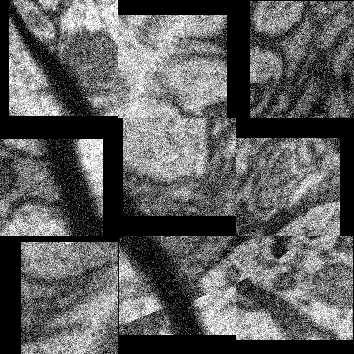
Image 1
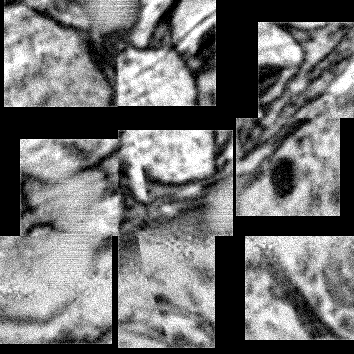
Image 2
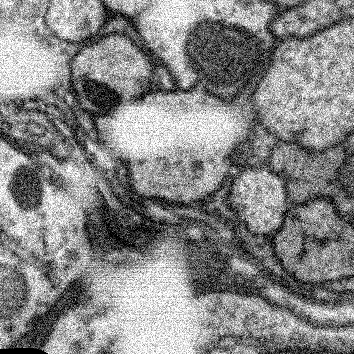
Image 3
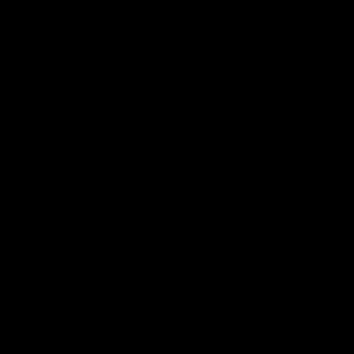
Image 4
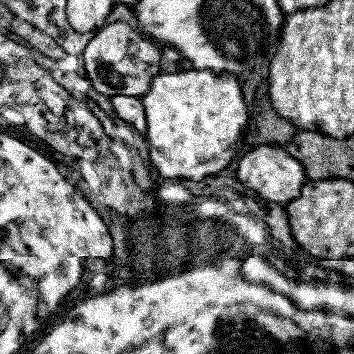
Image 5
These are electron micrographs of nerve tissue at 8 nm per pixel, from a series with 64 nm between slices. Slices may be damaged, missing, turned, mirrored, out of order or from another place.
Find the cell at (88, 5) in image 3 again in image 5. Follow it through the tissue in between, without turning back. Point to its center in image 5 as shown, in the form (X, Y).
(88, 1)

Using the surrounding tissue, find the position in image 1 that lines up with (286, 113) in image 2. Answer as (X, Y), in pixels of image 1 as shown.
(248, 149)

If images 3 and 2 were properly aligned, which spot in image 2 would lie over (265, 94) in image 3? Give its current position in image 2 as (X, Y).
(97, 86)

